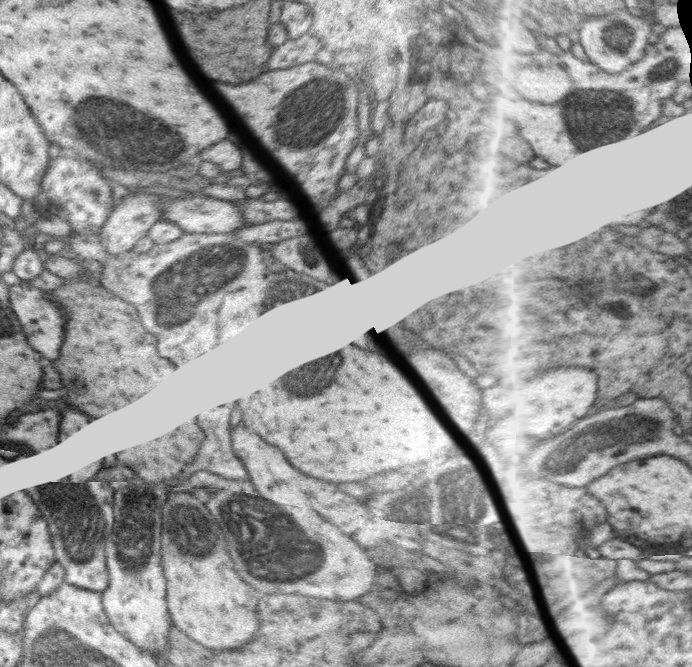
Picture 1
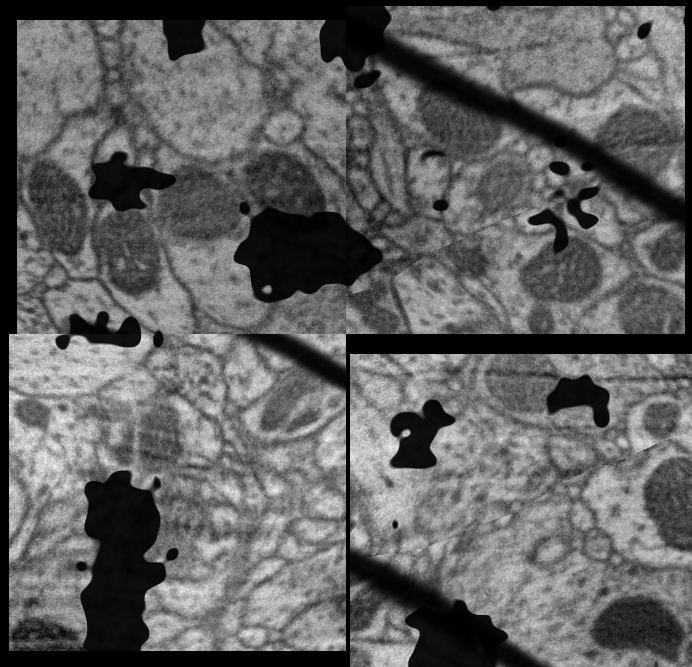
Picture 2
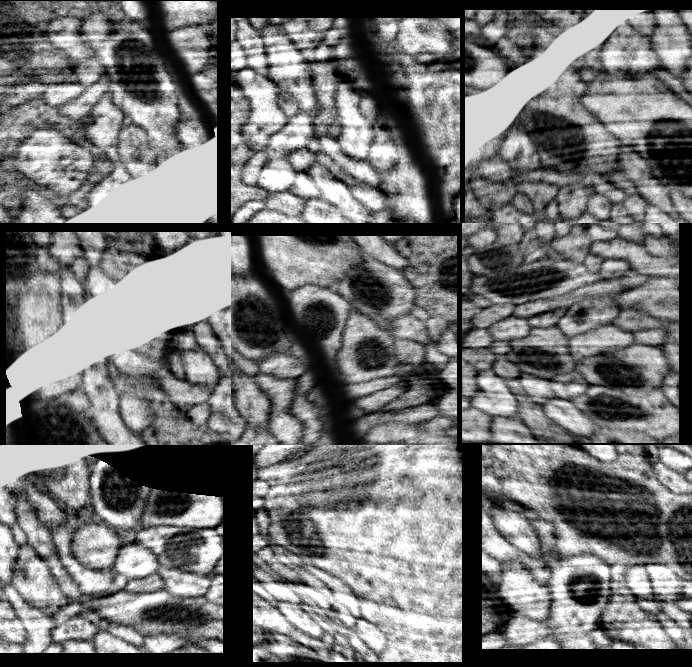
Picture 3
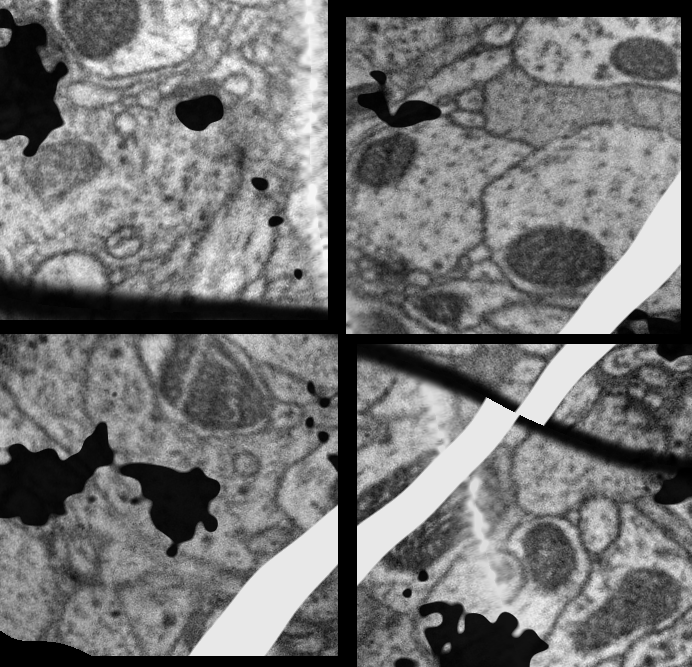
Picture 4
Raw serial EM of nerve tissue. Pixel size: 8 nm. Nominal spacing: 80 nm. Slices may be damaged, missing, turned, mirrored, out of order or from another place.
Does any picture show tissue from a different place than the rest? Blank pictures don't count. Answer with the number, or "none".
3

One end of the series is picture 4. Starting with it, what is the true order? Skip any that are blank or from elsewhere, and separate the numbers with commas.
4, 1, 2

